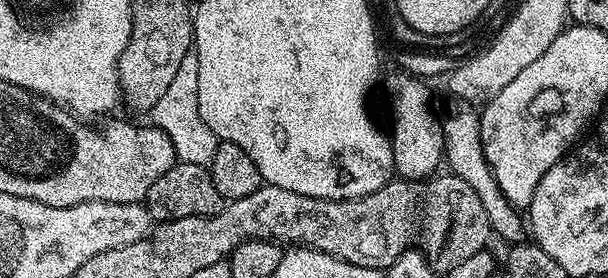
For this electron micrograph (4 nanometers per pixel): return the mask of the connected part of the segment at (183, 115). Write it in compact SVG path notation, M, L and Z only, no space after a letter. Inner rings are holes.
M194 51L182 57L178 70L165 93L159 98L150 112L150 121L167 136L174 145L177 158L184 163L192 165L211 166L217 145L220 142L217 135L204 121L198 112L198 57Z

